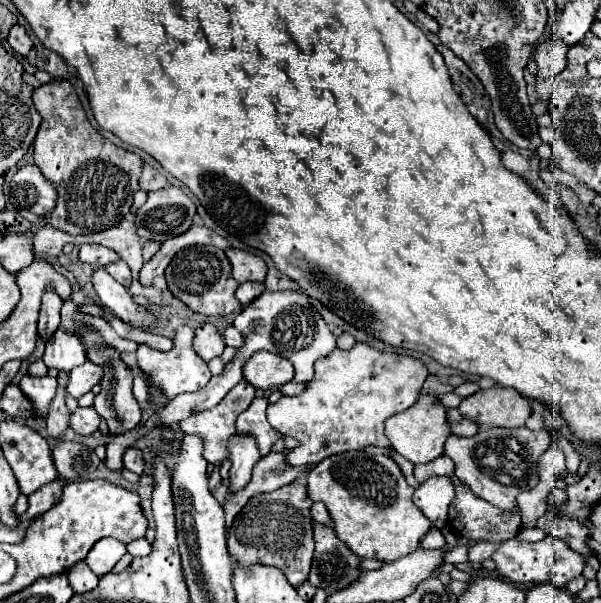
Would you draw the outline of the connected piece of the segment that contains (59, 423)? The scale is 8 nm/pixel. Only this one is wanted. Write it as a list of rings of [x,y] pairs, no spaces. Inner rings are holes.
[[[58,371],[58,391],[50,403],[50,411],[48,411],[48,431],[50,435],[58,437],[58,435],[64,435],[64,431],[68,429],[68,419],[70,419],[70,413],[66,409],[66,387],[68,387],[68,371]]]

